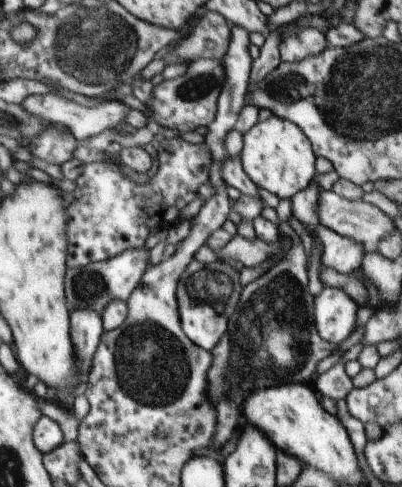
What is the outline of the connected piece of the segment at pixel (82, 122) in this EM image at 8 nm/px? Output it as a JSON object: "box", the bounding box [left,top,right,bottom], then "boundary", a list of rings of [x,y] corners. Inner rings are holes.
{"box":[19,92,130,141],"boundary":[[[52,92],[44,95],[29,95],[19,105],[29,115],[38,117],[46,123],[68,127],[78,137],[79,141],[100,134],[106,128],[112,128],[118,126],[118,124],[126,123],[126,114],[130,110],[124,104],[114,101],[98,107],[86,107]]]}

